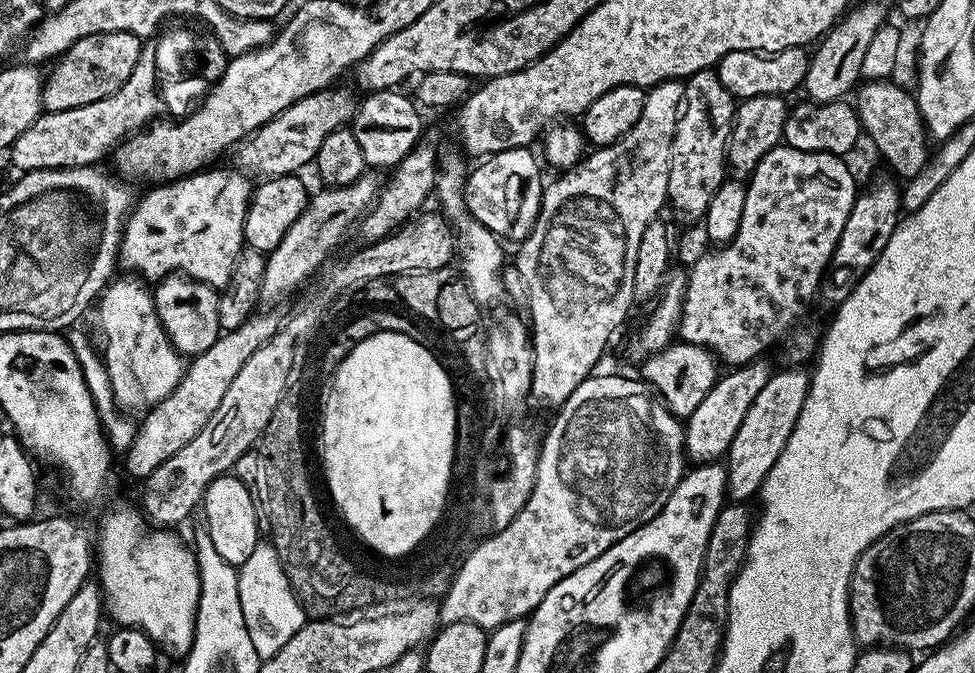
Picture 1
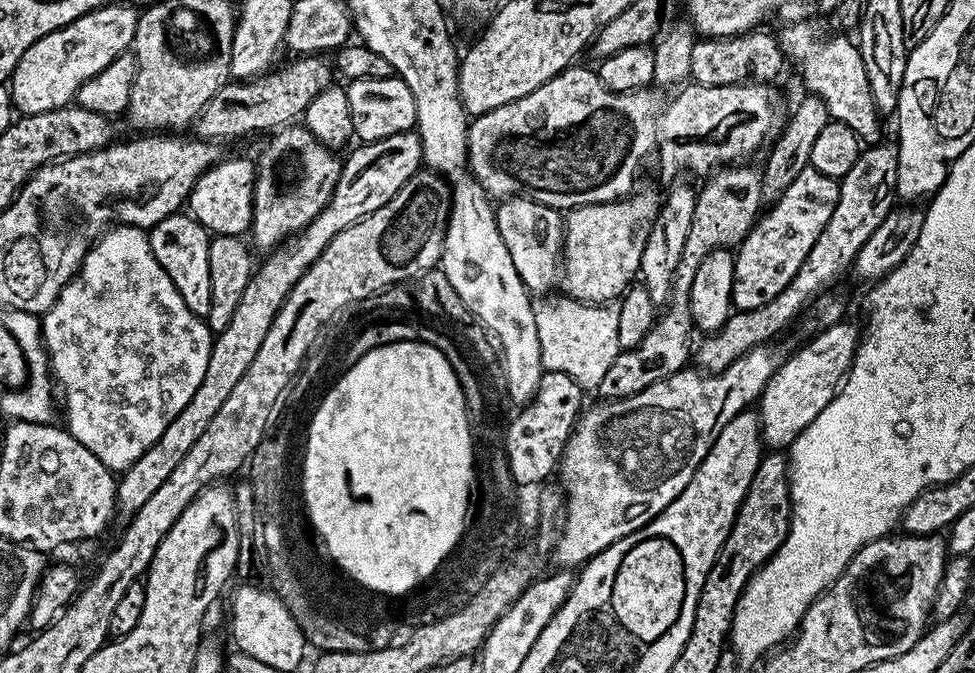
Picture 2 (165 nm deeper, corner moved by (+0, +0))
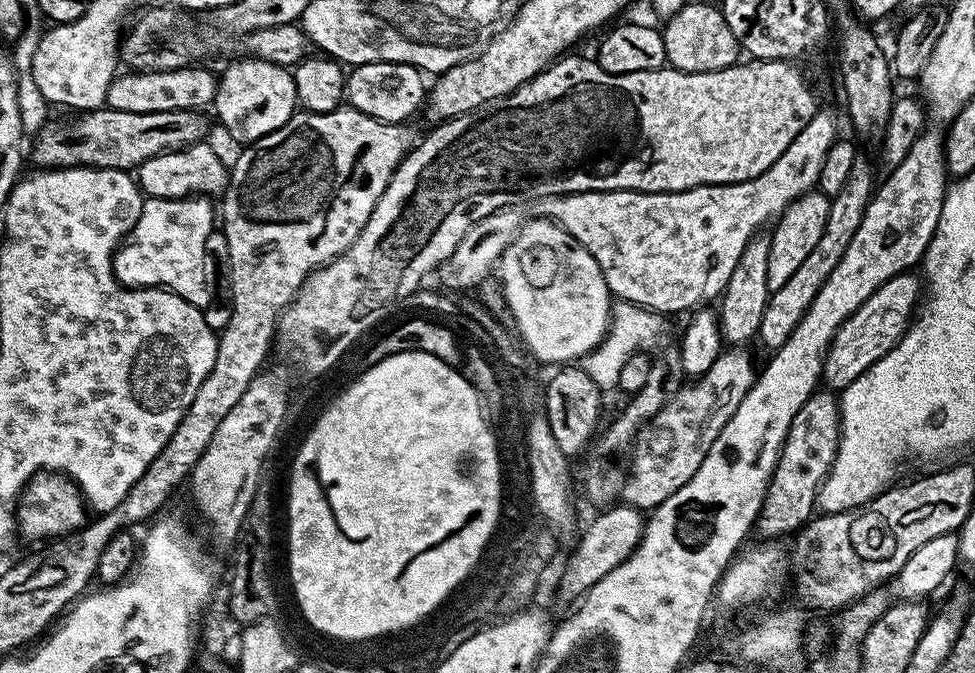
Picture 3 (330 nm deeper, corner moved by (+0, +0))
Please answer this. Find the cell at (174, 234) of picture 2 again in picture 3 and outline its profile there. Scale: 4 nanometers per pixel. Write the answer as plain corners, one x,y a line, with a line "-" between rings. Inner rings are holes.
203,194
182,200
157,196
145,199
138,222
134,222
112,255
112,269
118,283
126,288
167,288
195,308
209,307
214,297
206,238
214,231
212,203

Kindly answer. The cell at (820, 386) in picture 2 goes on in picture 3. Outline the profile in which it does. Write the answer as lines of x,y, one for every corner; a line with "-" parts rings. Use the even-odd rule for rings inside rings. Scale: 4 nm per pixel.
916,274
890,278
881,288
874,290
874,294
870,294
870,298
866,298
866,302
862,302
862,306
854,310
854,314
844,320
824,359
822,380
829,389
848,388
850,382
854,382
867,368
877,364
908,331
908,325
912,323
922,299
921,277
912,275

